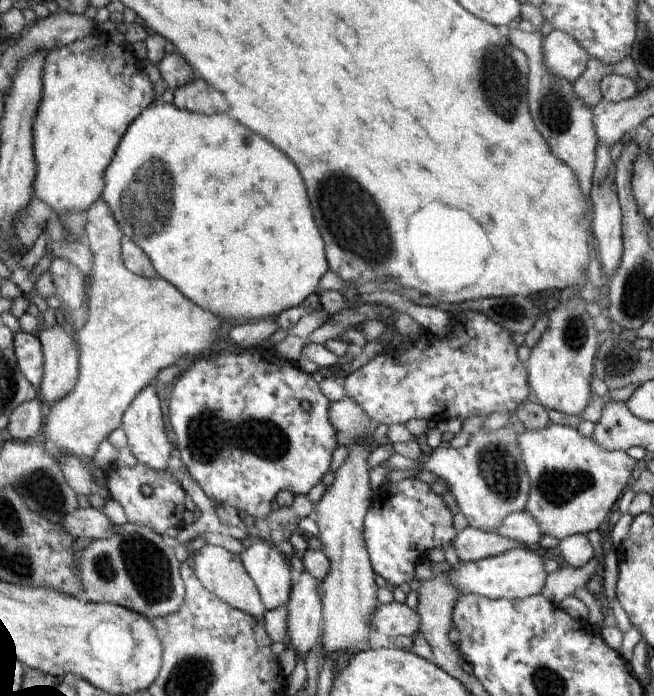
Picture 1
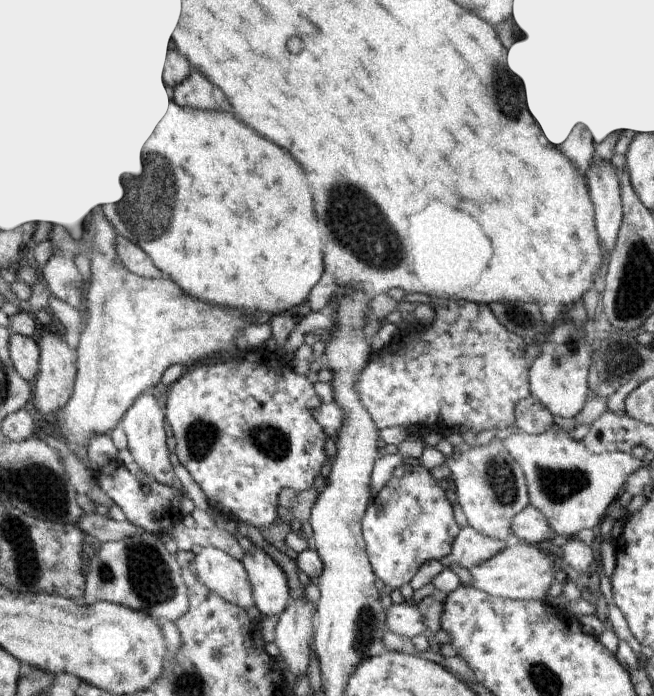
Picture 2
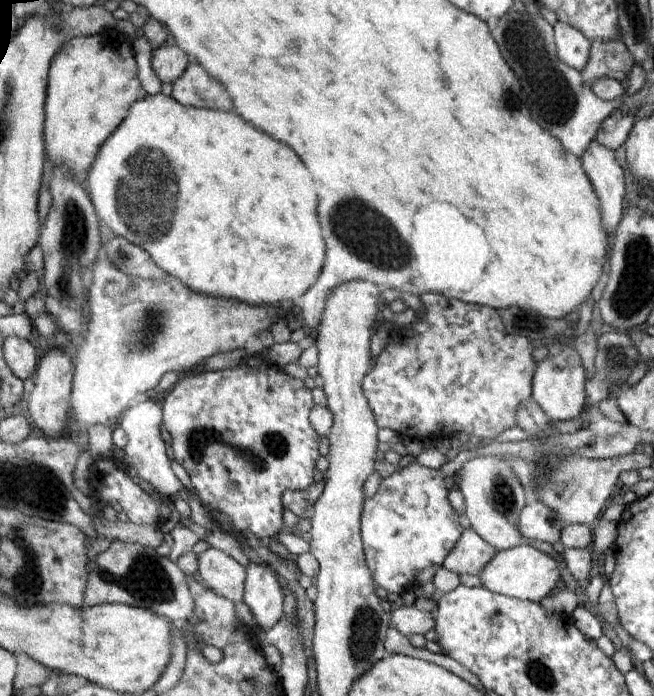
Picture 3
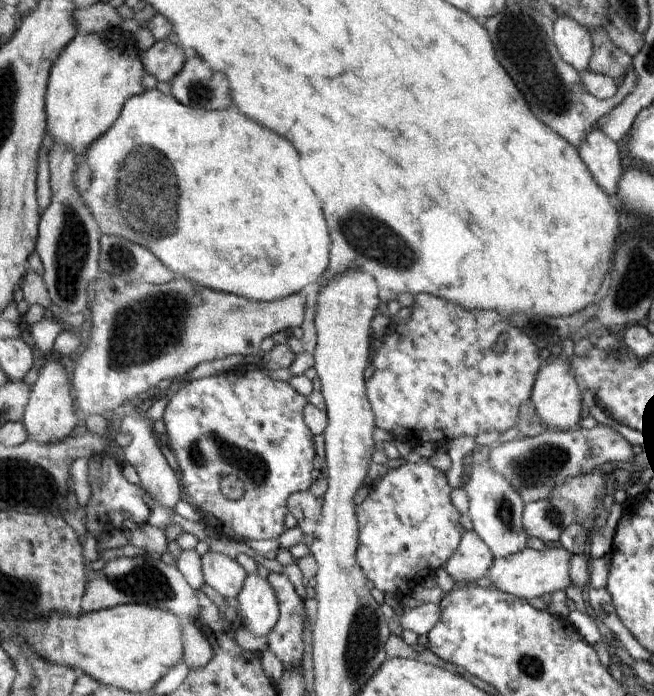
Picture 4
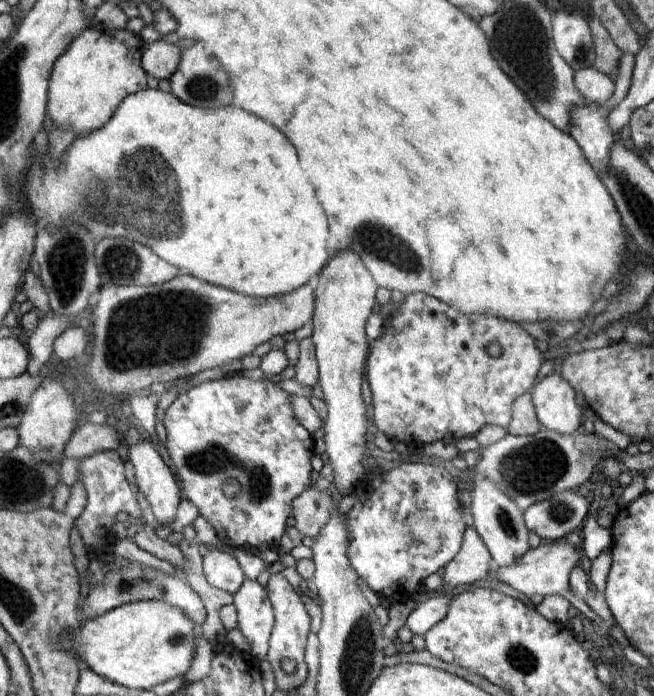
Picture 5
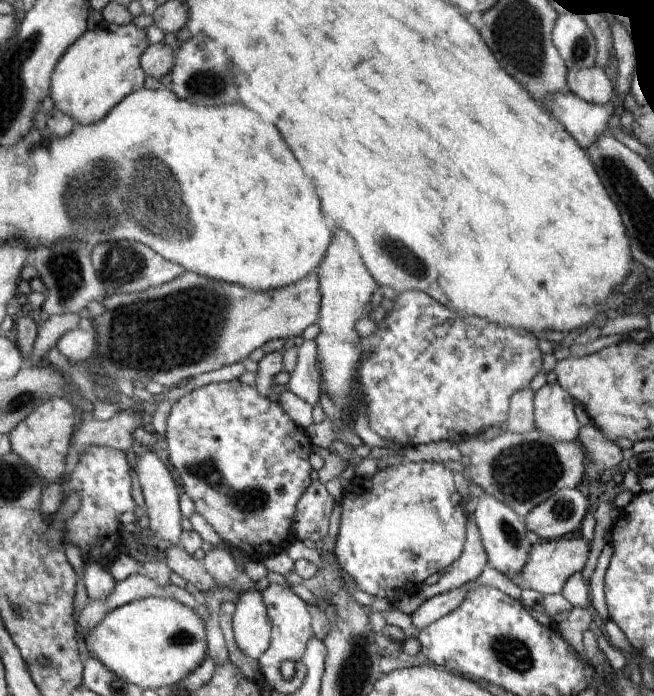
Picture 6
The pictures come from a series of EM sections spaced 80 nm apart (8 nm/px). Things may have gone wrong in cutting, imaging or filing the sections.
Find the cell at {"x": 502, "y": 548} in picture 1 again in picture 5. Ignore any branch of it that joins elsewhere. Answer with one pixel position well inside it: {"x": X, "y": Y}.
{"x": 474, "y": 562}

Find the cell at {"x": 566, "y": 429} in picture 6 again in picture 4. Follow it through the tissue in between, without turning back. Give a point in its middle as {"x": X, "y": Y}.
{"x": 557, "y": 398}

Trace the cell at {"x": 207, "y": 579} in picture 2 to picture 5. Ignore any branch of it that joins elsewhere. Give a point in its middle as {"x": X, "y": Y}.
{"x": 222, "y": 569}

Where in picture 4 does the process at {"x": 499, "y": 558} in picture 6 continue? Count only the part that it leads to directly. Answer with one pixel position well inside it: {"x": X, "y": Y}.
{"x": 497, "y": 511}

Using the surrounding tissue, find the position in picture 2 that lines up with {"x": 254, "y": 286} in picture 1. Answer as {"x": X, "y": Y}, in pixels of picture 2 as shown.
{"x": 254, "y": 286}

